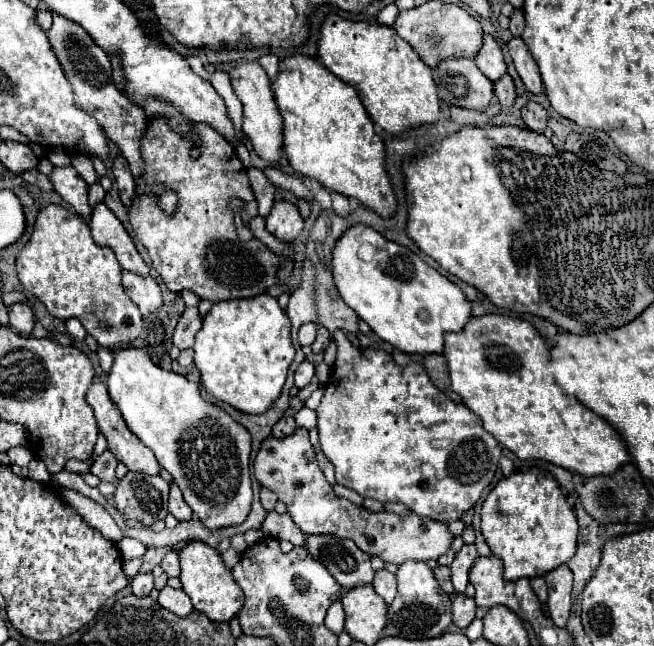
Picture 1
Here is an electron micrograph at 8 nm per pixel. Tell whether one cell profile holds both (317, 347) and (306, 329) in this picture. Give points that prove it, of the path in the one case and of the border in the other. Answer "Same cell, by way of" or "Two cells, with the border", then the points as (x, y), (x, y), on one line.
Two cells, with the border (312, 346), (312, 343), (314, 343), (315, 341), (319, 326)

